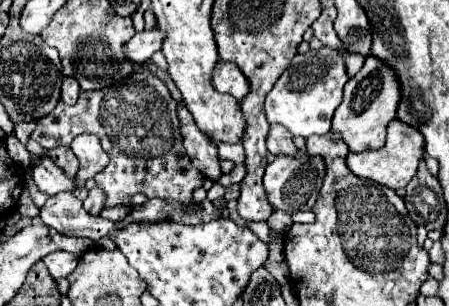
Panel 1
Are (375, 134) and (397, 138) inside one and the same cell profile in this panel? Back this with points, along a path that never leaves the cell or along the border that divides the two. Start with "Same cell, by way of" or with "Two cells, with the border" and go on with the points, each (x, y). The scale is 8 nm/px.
Two cells, with the border (349, 152), (363, 153), (364, 151), (383, 149), (387, 141), (387, 126), (394, 119), (397, 119)

